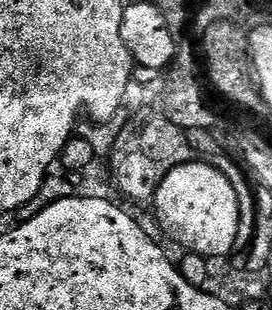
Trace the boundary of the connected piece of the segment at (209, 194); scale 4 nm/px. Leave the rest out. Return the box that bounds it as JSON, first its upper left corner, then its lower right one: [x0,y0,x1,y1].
[152,159,241,258]

